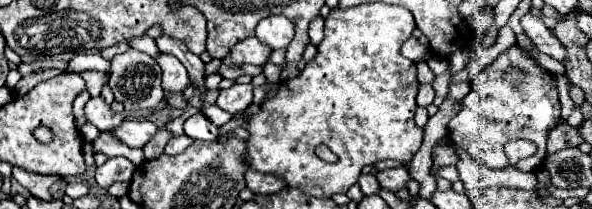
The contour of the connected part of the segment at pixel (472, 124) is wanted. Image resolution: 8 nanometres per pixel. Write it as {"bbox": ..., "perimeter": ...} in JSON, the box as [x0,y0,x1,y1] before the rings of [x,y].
{"bbox":[448,43,560,171],"perimeter":[[[518,43],[498,55],[494,63],[484,67],[472,83],[472,91],[462,99],[462,109],[448,123],[450,139],[466,149],[480,163],[502,169],[508,163],[504,145],[512,139],[528,139],[538,145],[538,151],[516,163],[520,171],[536,171],[546,157],[546,137],[560,119],[558,81]]]}

